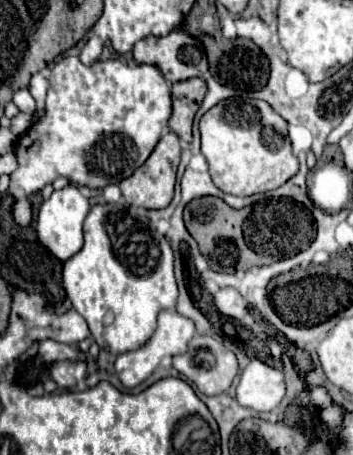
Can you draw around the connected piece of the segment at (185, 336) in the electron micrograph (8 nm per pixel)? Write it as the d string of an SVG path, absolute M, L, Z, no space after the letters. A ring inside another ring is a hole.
M163 311L159 313L159 319L157 319L157 329L155 329L155 335L151 337L151 341L147 345L143 345L141 349L137 351L129 351L129 353L123 353L117 357L115 361L115 373L119 377L119 381L127 387L127 389L133 389L137 387L139 383L143 383L159 365L159 361L165 357L165 355L183 355L187 351L187 345L191 341L195 333L195 325L193 321L187 321L187 317L179 315L177 311Z

